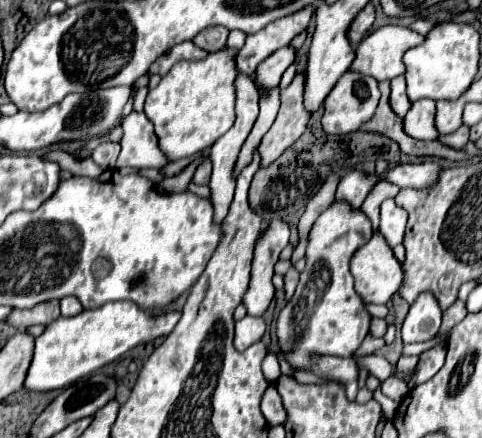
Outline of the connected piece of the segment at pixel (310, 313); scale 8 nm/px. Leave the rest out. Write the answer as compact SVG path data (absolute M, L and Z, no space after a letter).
M334 201L312 225L306 247L306 269L300 273L296 293L282 309L276 323L280 349L286 353L290 367L308 369L312 353L350 357L364 341L370 315L364 309L364 301L354 291L350 257L372 237L372 231L366 213L354 209L348 201Z

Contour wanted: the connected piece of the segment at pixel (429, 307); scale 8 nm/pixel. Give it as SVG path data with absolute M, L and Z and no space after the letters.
M422 291L410 305L410 311L402 325L402 341L418 343L434 339L440 329L442 309L430 291Z

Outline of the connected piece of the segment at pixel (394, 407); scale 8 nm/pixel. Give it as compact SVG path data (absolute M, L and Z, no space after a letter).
M381 384L374 392L373 398L380 403L382 407L383 415L389 419L393 420L396 417L399 405L390 398L385 398L381 392Z

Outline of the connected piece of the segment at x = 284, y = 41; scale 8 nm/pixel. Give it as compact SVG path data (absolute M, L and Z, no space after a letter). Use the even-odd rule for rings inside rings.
M314 7L302 9L300 13L294 13L292 17L272 21L272 25L266 25L260 33L248 35L244 47L236 55L238 71L252 75L256 71L256 67L268 55L272 55L280 47L286 47L300 31L304 31L308 27L312 13L314 13Z

